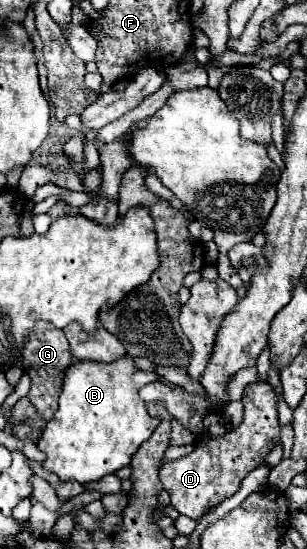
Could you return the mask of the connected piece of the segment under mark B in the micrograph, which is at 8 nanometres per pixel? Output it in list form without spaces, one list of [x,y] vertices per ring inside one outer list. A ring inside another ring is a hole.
[[[128,356],[110,364],[92,360],[74,362],[64,376],[60,406],[38,440],[38,448],[48,456],[42,466],[60,480],[74,478],[78,482],[94,482],[128,466],[140,444],[146,442],[160,424],[160,418],[150,416],[138,396],[142,386],[158,378],[154,368],[144,372]]]

